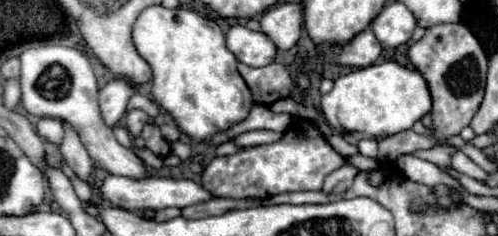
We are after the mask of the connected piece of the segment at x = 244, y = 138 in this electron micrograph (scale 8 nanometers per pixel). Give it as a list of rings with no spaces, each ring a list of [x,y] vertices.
[[[247,131],[243,135],[237,135],[233,143],[239,147],[251,147],[251,145],[261,145],[261,143],[273,143],[281,137],[283,133],[275,133],[275,131]]]

